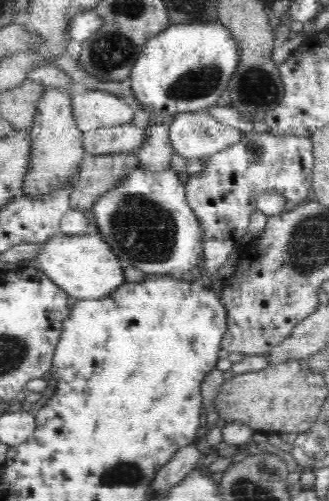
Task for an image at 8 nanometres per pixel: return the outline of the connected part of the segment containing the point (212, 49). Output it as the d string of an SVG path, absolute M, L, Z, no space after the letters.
M220 21L170 25L145 43L129 78L139 105L152 113L194 112L223 101L237 68L239 50Z

